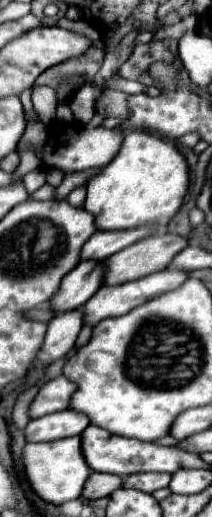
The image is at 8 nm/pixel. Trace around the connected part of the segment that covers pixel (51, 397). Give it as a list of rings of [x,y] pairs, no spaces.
[[[58,376],[50,382],[46,382],[40,392],[36,394],[36,398],[32,400],[30,408],[28,408],[28,416],[30,418],[40,418],[52,412],[60,412],[68,408],[68,398],[72,396],[72,392],[76,390],[76,386],[66,380],[64,376]]]

